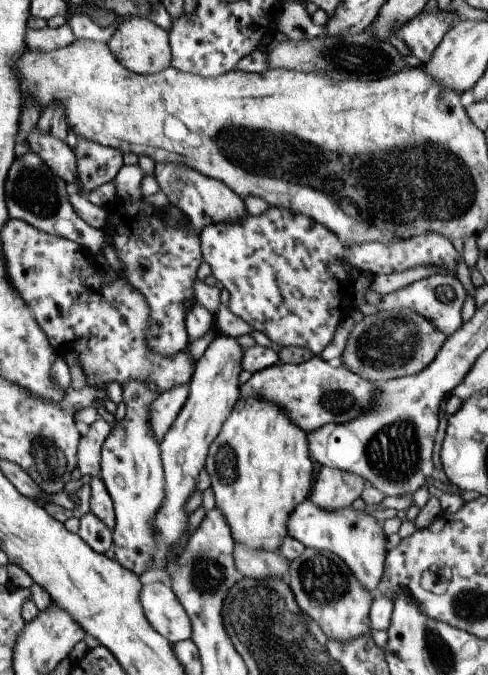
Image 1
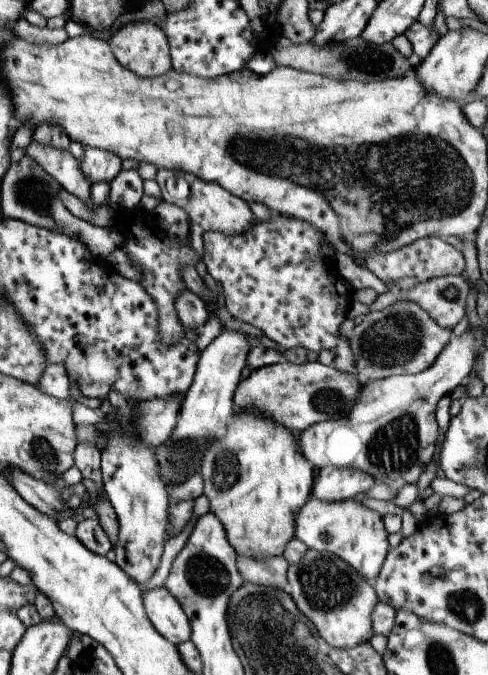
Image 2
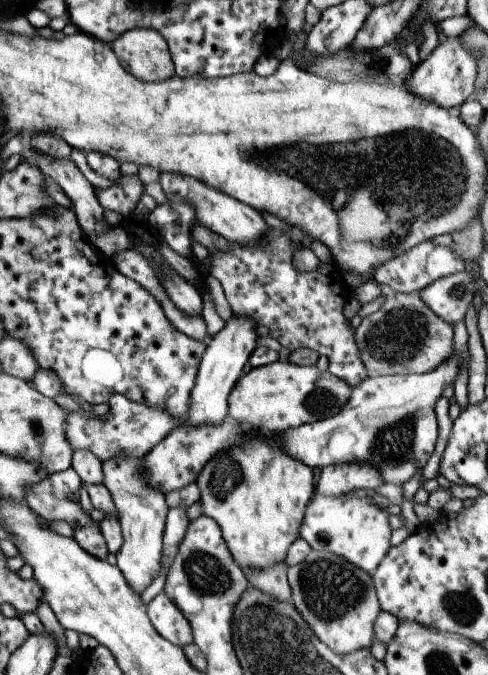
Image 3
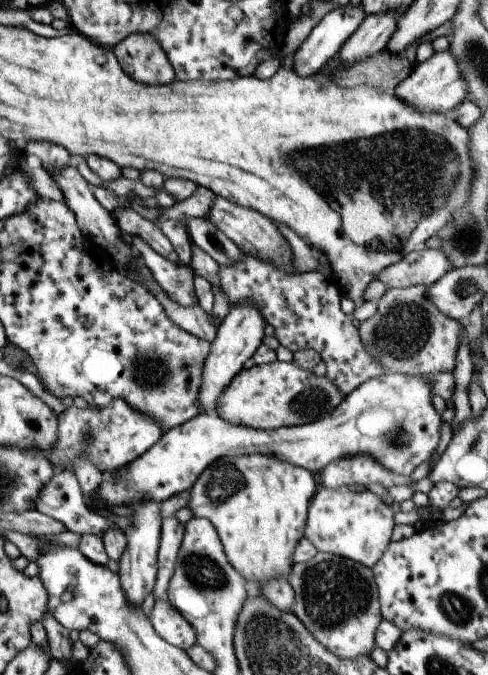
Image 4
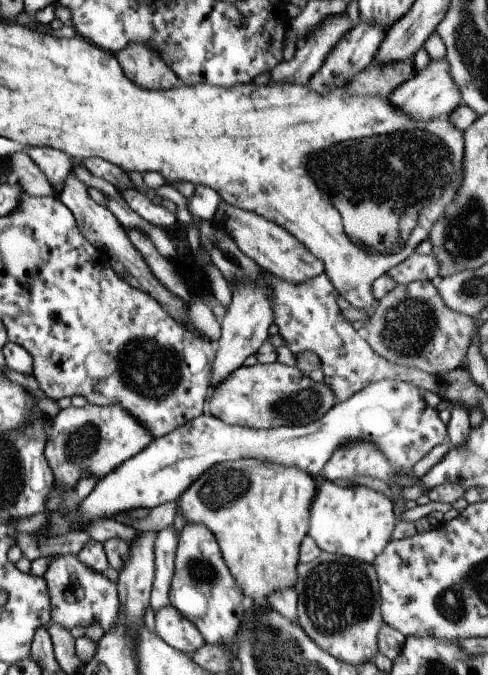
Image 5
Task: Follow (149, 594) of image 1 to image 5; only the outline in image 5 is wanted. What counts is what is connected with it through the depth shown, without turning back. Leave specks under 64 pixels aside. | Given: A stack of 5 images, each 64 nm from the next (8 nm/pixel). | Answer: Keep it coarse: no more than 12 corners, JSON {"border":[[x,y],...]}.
{"border":[[171,605],[154,614],[156,635],[191,656],[205,644]]}

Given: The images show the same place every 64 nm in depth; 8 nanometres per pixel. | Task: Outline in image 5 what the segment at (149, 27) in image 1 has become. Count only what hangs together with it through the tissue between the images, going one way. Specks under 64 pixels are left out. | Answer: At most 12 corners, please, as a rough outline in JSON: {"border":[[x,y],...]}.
{"border":[[148,44],[113,54],[122,73],[145,90],[181,85]]}

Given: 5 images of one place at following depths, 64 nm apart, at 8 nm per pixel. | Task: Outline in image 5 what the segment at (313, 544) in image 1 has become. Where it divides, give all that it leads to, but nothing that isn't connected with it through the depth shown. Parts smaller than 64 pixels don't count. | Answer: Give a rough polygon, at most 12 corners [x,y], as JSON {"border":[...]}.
{"border":[[325,480],[308,531],[321,551],[372,563],[391,539],[392,502]]}

